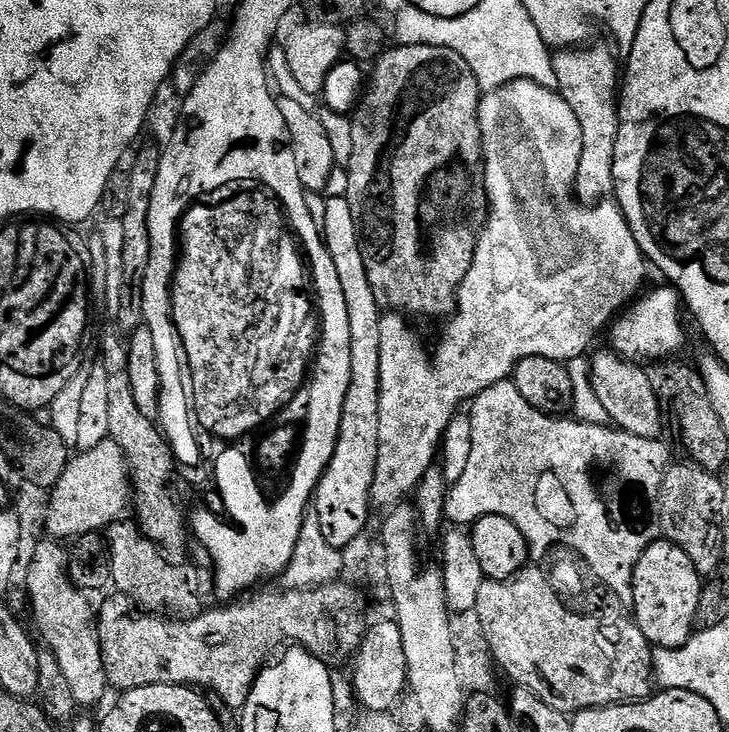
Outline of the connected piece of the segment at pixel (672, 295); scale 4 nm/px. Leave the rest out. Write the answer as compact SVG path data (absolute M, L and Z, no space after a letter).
M663 286L664 288L656 288L649 296L641 295L631 306L623 309L620 315L612 321L610 325L610 333L612 332L611 351L618 356L623 356L626 360L633 362L645 362L644 360L652 360L651 362L660 362L665 358L675 357L676 352L680 352L684 348L684 320L680 317L682 313L682 301L679 292L671 286Z

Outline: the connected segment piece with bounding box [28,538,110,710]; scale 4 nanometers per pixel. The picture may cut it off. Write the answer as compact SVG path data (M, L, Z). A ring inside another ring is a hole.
M44 538L44 541L33 550L32 561L28 564L28 600L32 603L32 616L36 619L36 628L40 631L39 639L43 647L50 649L54 658L58 658L58 666L62 666L62 674L66 677L66 683L70 685L77 705L81 709L90 710L86 708L103 702L104 695L110 692L110 685L102 662L94 608L88 605L89 597L72 583L72 577L68 575L68 553L69 549L63 543L52 538Z

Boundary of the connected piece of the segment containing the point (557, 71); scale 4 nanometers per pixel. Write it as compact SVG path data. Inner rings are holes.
M596 44L589 52L584 50L560 50L552 57L556 88L564 101L578 114L578 126L582 126L582 158L578 162L578 174L574 196L581 205L591 206L607 201L616 180L616 139L620 133L618 111L618 76L616 80L616 56L604 44Z

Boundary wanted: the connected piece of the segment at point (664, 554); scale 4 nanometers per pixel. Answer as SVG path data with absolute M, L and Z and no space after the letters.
M657 538L652 545L645 550L642 558L638 558L638 566L632 575L632 603L631 607L636 608L635 627L646 634L649 644L653 649L657 648L680 648L693 639L694 629L696 628L696 611L700 601L702 591L702 577L686 558L686 550L682 550L677 544L672 543L667 538Z

